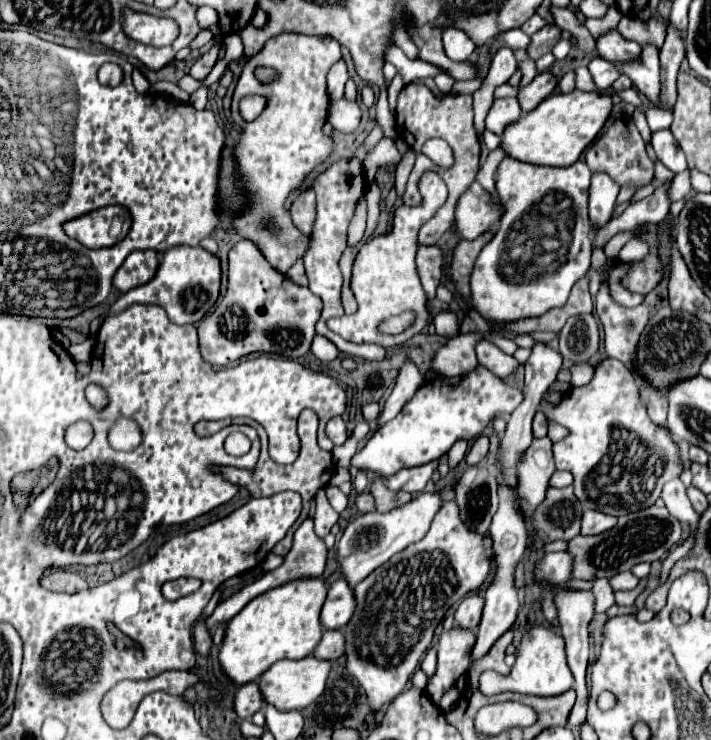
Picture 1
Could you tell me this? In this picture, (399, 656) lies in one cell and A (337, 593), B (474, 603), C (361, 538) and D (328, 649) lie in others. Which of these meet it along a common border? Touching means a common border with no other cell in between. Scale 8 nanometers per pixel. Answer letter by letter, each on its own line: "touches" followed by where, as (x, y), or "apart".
A: touches (353, 611)
B: touches (463, 598)
C: touches (402, 550)
D: touches (344, 640)

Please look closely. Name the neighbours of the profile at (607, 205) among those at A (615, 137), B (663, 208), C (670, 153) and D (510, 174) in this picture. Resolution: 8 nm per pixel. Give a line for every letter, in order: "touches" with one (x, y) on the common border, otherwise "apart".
A: touches (609, 176)
B: touches (607, 223)
C: apart
D: touches (588, 201)

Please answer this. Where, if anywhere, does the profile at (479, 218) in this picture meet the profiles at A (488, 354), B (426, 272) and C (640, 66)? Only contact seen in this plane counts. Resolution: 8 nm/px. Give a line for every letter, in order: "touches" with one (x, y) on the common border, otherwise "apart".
A: apart
B: apart
C: apart

